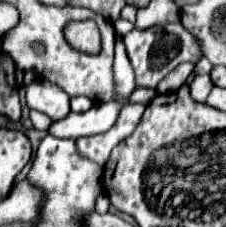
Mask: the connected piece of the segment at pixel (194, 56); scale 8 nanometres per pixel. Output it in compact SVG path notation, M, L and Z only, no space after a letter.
M181 22L163 24L159 28L145 28L145 30L133 28L129 34L123 36L123 42L127 48L127 56L135 70L137 86L155 88L159 84L159 80L165 78L177 64L181 64L181 62L197 64L203 58L199 40L195 40L195 36L191 36L191 32L187 32L187 28L183 28Z

